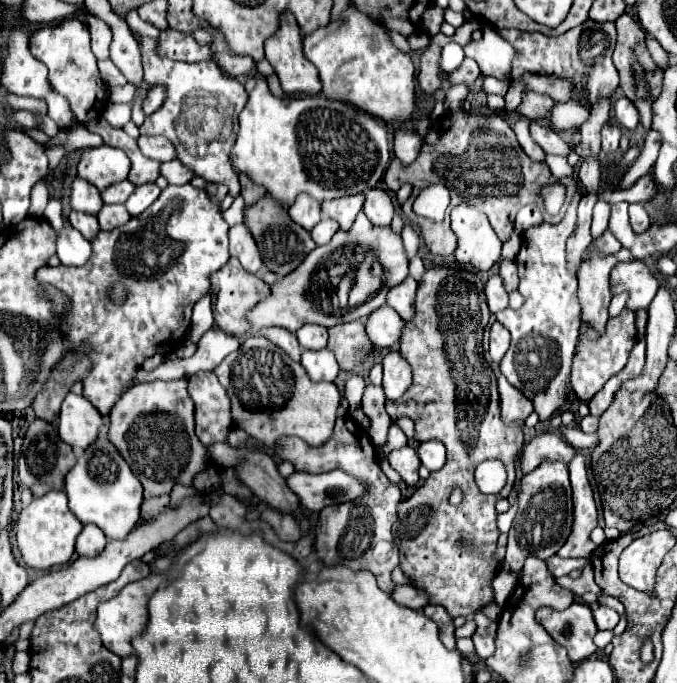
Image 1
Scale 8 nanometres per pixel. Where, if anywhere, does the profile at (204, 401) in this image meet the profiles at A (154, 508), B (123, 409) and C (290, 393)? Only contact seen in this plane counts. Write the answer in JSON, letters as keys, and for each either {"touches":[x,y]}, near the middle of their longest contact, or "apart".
{"A":"apart","B":{"touches":[193,414]},"C":{"touches":[226,395]}}

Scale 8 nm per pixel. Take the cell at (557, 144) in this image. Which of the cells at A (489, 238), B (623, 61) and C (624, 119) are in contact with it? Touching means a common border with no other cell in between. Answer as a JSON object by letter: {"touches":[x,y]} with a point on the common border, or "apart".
{"A":"apart","B":"apart","C":"apart"}

